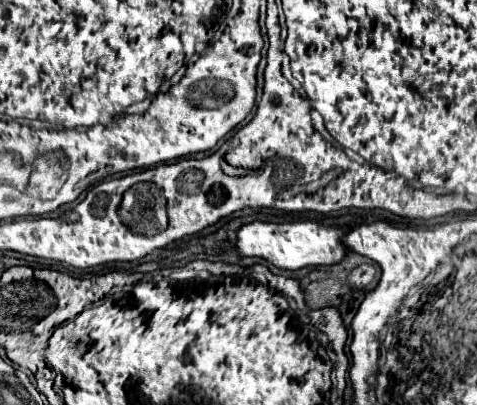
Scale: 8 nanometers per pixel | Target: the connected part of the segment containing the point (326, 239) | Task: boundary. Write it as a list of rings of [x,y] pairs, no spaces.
[[[253,221],[237,231],[237,251],[247,257],[263,257],[281,269],[301,269],[307,265],[335,265],[347,257],[347,249],[339,245],[339,237],[349,233],[351,227],[323,225],[317,221],[293,221],[293,223],[263,223]]]

